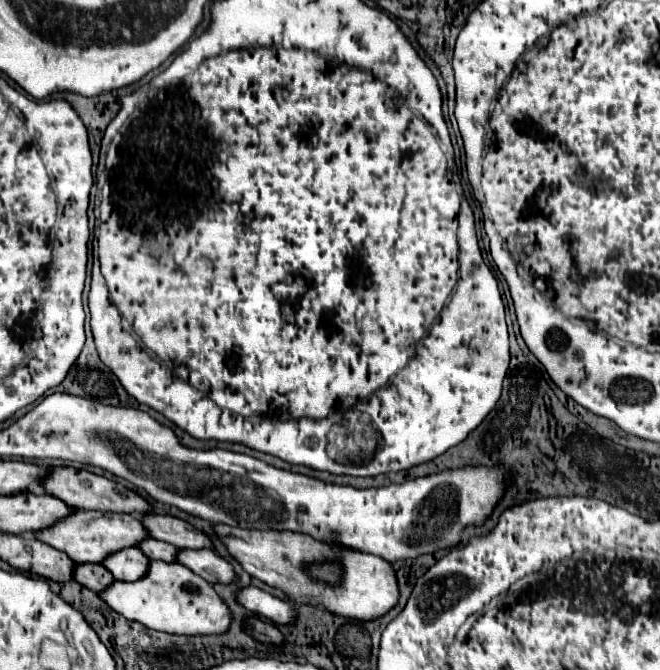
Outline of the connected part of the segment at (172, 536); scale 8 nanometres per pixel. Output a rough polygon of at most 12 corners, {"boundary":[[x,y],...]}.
{"boundary":[[157,512],[139,520],[149,536],[175,548],[211,548],[185,520]]}

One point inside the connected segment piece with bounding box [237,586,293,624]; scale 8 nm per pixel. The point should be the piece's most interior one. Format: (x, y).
(251, 598)

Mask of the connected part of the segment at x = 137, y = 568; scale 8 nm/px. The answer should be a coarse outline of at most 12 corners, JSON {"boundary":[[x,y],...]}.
{"boundary":[[123,548],[101,564],[115,580],[139,580],[149,558],[139,548]]}

